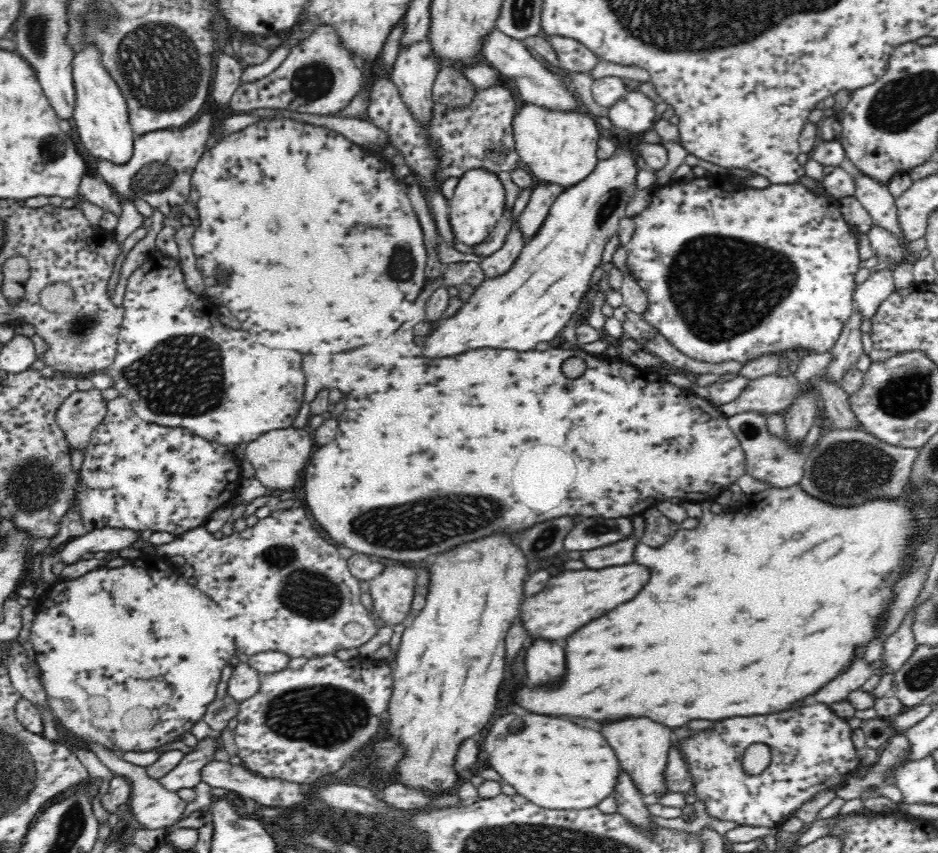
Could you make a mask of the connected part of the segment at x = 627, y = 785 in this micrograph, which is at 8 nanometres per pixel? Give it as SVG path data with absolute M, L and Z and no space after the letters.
M624 772L618 776L614 796L618 804L618 814L639 828L654 828L655 824L650 822L650 813L646 809L647 801L636 789L630 776L626 776Z

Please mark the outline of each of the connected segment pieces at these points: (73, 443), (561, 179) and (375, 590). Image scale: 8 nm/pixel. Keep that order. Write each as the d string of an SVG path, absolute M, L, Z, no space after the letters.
M92 387L89 390L77 389L60 404L54 418L72 450L88 446L92 431L106 416L107 402L102 390Z
M525 103L512 122L515 149L521 162L538 182L574 186L584 180L597 165L597 144L600 138L597 120L584 109L550 110Z
M400 565L384 567L370 583L372 611L383 624L394 628L397 624L407 624L411 605L415 596L416 570L400 568Z

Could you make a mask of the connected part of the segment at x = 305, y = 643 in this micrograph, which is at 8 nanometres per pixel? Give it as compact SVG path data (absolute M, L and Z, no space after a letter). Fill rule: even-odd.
M293 507L291 509L272 509L268 518L259 519L259 522L252 526L252 528L246 528L243 532L233 533L230 536L223 538L214 538L213 534L206 529L206 526L194 528L188 532L184 532L182 535L178 535L176 542L170 544L156 545L158 554L165 559L181 554L186 558L187 563L195 570L195 577L197 580L196 586L201 592L208 596L211 600L214 600L230 619L232 626L232 638L234 639L238 652L244 652L249 657L260 652L274 651L282 652L291 659L295 658L316 658L328 655L335 655L339 650L350 650L351 648L358 649L365 642L368 642L372 636L378 632L379 625L375 622L375 619L371 616L369 610L362 605L360 589L360 581L356 578L347 565L347 561L343 559L340 552L338 552L338 545L330 545L328 540L322 536L322 532L318 532L318 528L312 524L312 520L308 518L306 510L304 508ZM352 624L358 624L360 630L346 630L350 628Z

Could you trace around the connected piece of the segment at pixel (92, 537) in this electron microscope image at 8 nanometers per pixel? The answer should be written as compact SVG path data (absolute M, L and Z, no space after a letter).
M102 528L102 530L92 530L86 536L73 537L72 542L68 542L56 555L64 564L74 564L86 552L118 552L124 548L130 548L141 539L140 531L124 528Z

